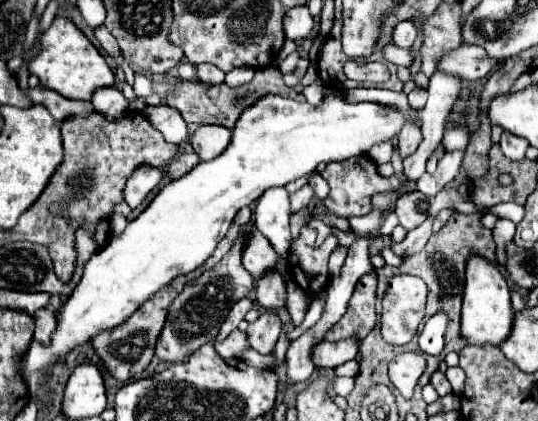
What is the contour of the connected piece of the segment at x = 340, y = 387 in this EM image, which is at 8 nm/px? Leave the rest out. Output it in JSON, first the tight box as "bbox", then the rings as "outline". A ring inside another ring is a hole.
{"bbox":[333,378,355,396],"outline":[[[335,378],[335,382],[333,382],[333,390],[339,396],[349,396],[353,388],[355,388],[355,380],[353,378]]]}

